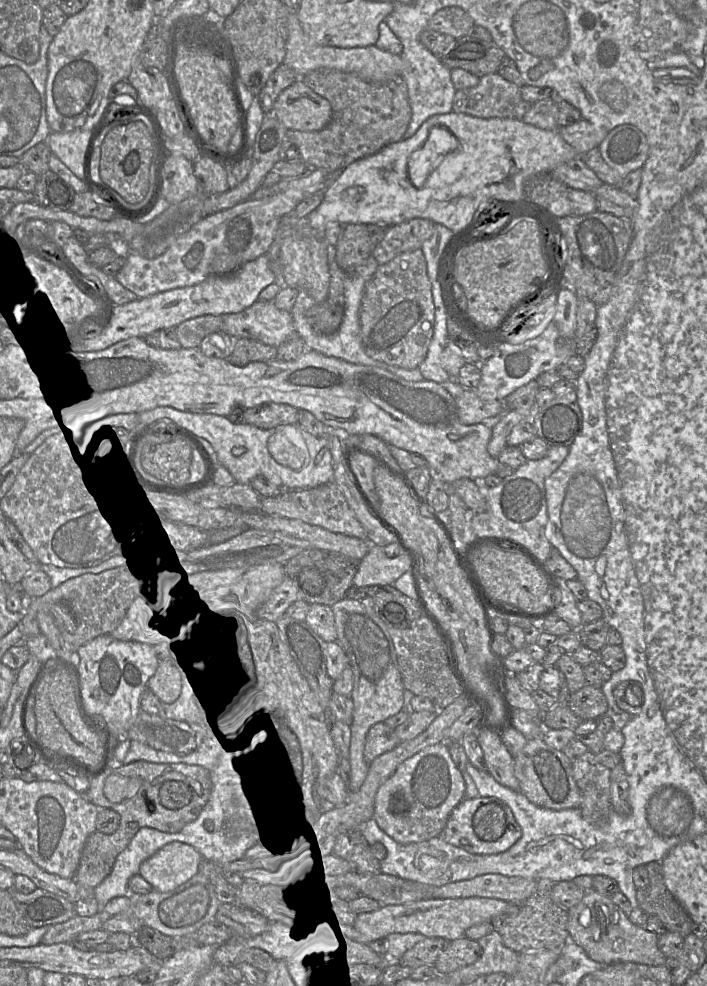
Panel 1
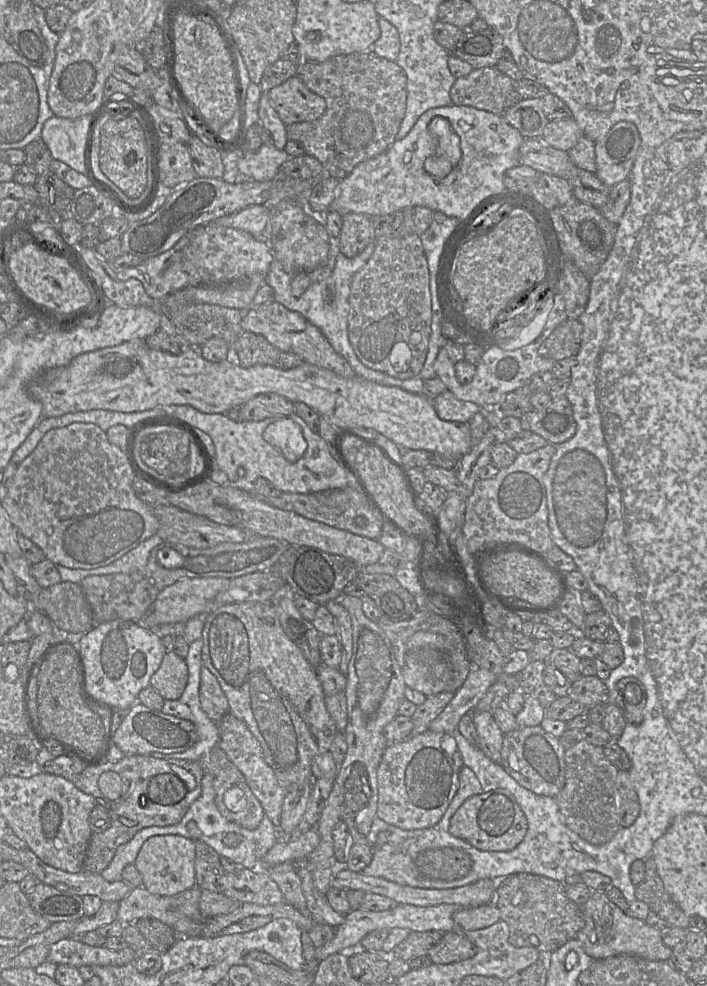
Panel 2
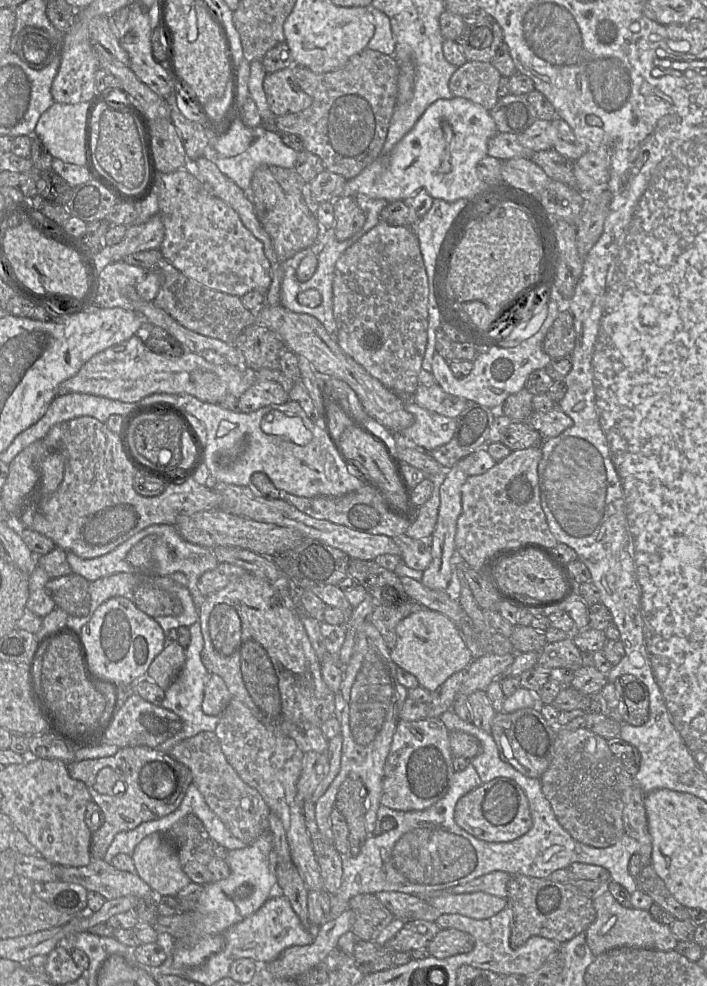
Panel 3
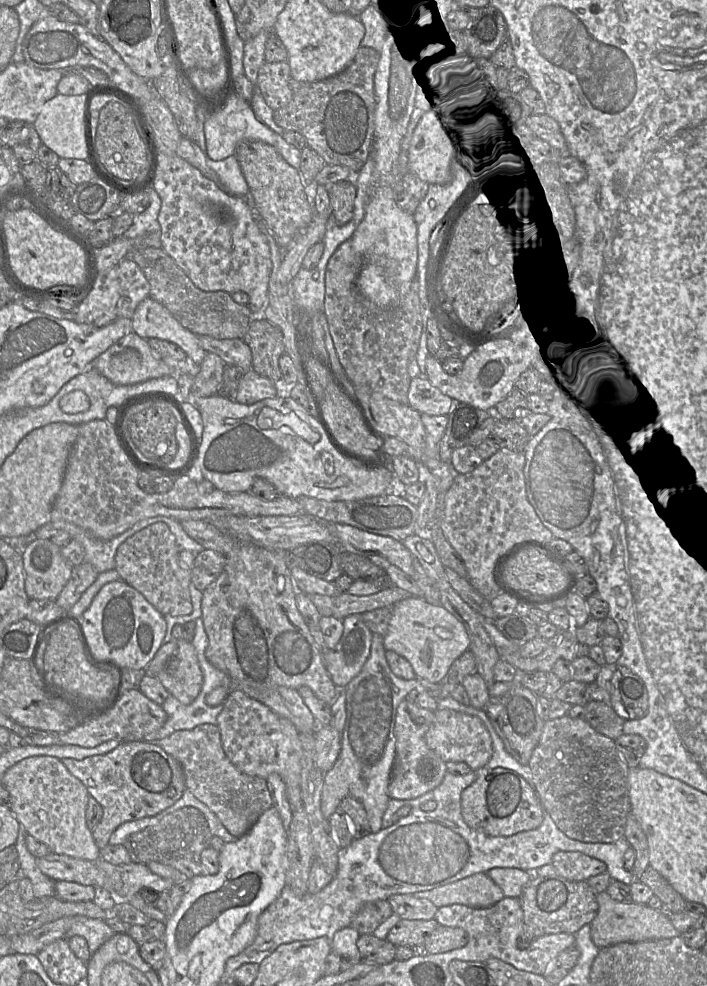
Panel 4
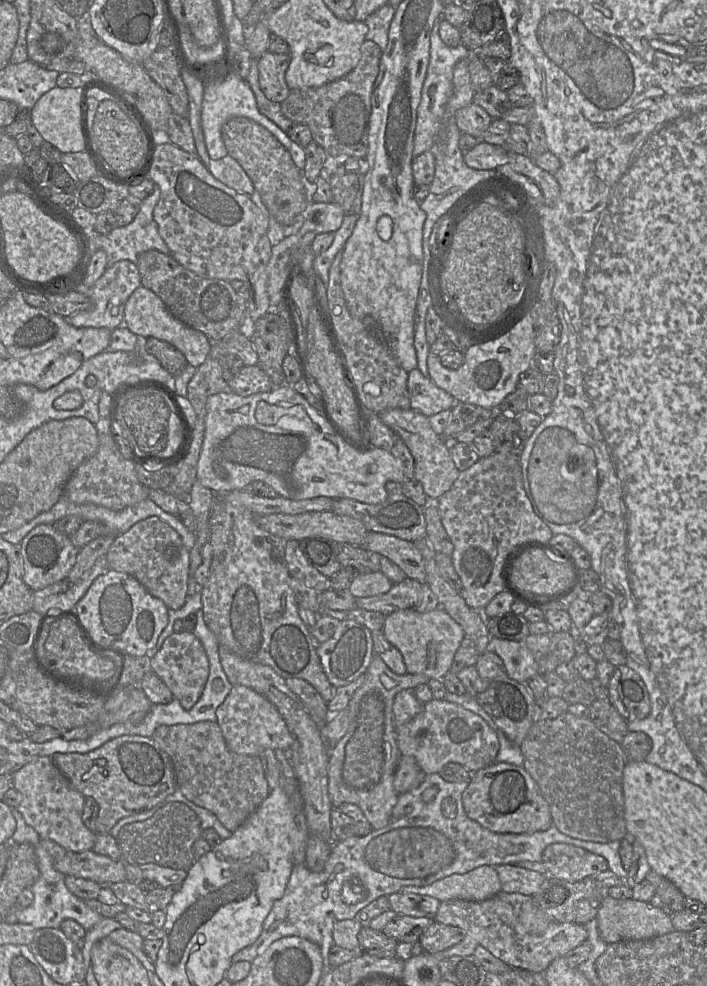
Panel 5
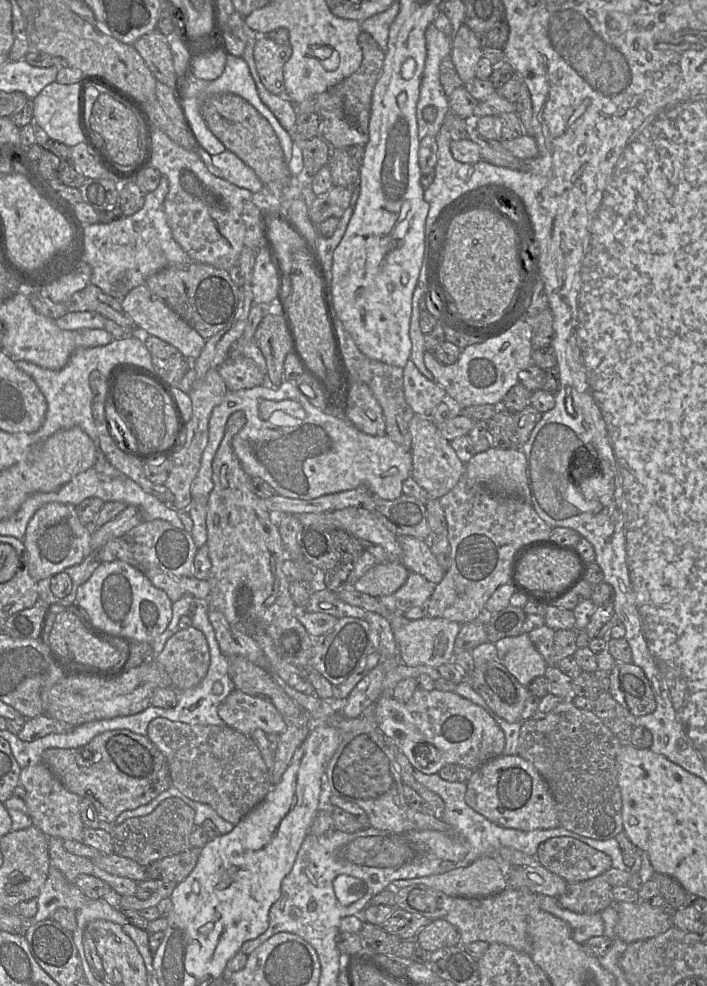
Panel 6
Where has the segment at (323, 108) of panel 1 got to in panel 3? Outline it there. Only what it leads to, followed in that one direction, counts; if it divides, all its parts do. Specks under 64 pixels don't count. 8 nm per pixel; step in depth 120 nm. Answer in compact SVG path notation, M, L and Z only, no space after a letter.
M294 67L266 74L263 88L275 116L301 112L312 104L312 98L298 84Z

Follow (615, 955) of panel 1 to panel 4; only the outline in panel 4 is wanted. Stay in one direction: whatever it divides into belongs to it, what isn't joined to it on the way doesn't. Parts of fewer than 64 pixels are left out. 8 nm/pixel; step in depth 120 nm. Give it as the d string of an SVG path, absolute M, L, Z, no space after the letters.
M607 891L597 893L596 900L599 909L596 917L590 923L590 927L592 941L598 948L622 942L668 939L680 935L667 915L650 908L647 904L616 901Z

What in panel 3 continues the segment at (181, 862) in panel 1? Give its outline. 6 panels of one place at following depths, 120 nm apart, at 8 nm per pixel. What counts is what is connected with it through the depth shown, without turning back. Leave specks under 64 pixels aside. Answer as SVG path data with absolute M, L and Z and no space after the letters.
M152 833L145 837L135 848L132 858L138 876L150 886L157 897L176 897L191 882L181 867L176 849L163 833Z

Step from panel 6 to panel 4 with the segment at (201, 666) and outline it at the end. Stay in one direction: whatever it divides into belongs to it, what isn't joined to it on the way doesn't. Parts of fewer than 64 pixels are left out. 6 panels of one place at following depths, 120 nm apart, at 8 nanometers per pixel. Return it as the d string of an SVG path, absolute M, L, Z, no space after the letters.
M182 638L178 639L177 650L156 677L171 696L177 698L184 705L191 704L200 693L203 685L203 673L192 642Z

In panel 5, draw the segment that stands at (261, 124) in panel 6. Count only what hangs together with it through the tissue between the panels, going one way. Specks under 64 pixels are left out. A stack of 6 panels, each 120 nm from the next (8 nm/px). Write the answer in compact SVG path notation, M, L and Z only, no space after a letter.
M232 117L222 126L221 137L227 154L234 158L250 177L255 190L268 210L282 225L291 225L308 206L300 170L289 151L265 127L246 117Z

